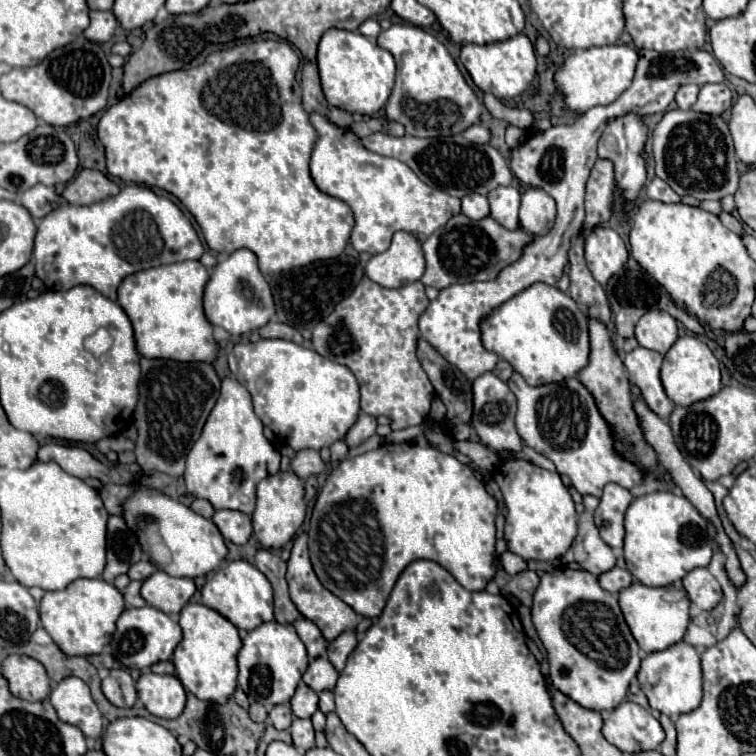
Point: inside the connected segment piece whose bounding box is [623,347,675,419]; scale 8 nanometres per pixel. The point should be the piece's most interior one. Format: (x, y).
(643, 365)

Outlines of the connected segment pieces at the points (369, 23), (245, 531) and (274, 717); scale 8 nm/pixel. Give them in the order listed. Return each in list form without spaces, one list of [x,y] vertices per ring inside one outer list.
[[[367,19],[367,21],[359,27],[359,33],[365,35],[365,37],[369,37],[369,39],[377,39],[377,35],[381,33],[381,25],[379,25],[379,21],[375,21],[375,19]]]
[[[229,509],[215,511],[213,523],[227,541],[233,541],[237,545],[245,545],[247,539],[251,537],[251,519],[241,511],[229,511]]]
[[[283,703],[283,705],[275,705],[269,711],[269,719],[273,723],[275,729],[289,729],[293,723],[293,713],[291,713],[291,705]]]

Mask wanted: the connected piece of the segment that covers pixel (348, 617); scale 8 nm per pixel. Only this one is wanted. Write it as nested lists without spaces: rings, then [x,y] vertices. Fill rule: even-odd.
[[[301,533],[293,543],[291,559],[287,561],[287,583],[289,583],[291,599],[297,605],[297,609],[303,613],[305,619],[313,621],[323,631],[327,641],[333,641],[339,633],[343,633],[347,629],[355,629],[357,613],[349,605],[339,601],[339,597],[335,597],[333,593],[327,593],[327,589],[323,589],[323,585],[317,579],[313,567],[311,567],[311,561],[309,561],[307,533]]]

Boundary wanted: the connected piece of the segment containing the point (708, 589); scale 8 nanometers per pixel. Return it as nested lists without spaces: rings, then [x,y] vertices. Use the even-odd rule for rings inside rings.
[[[699,567],[689,571],[683,579],[683,587],[687,589],[691,603],[695,603],[699,609],[705,609],[705,611],[711,611],[723,599],[721,585],[709,573],[709,569]]]

